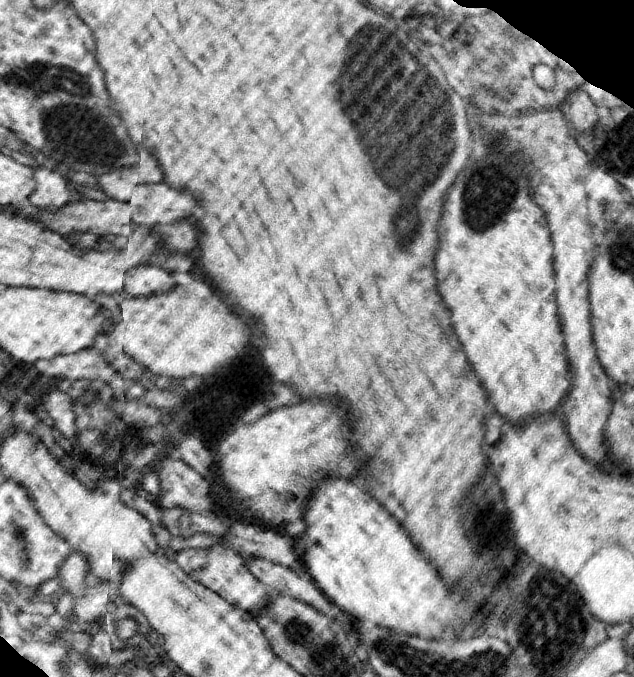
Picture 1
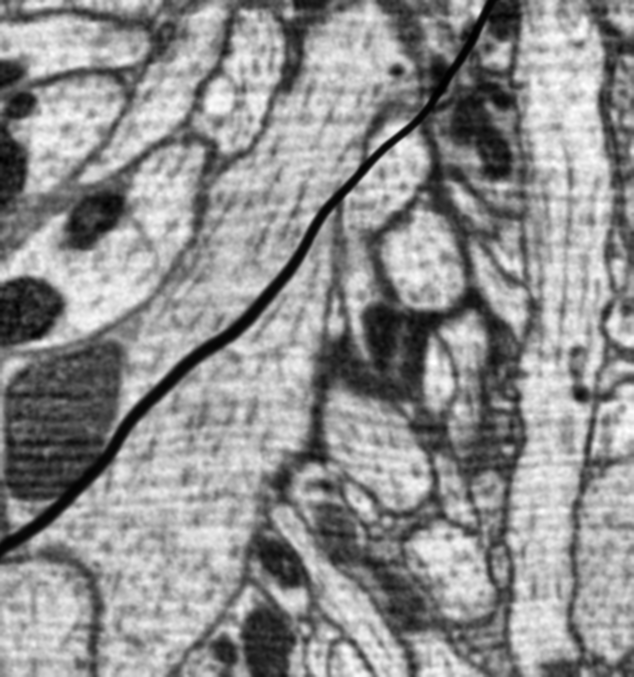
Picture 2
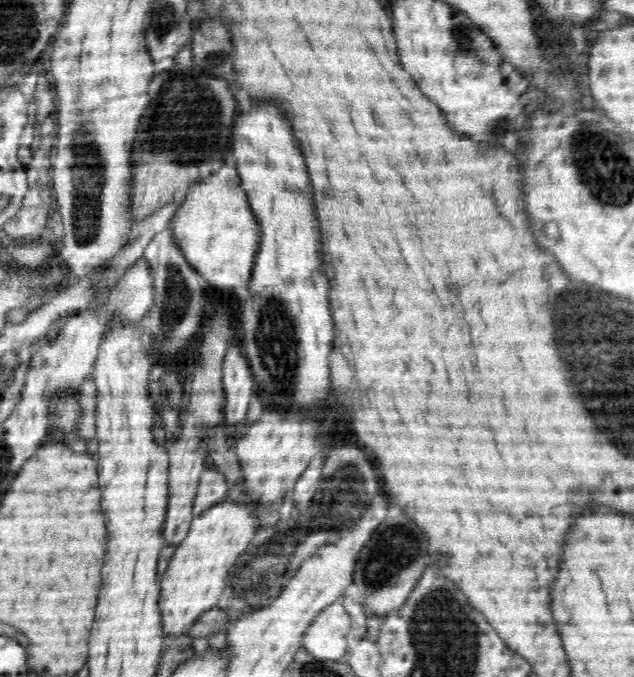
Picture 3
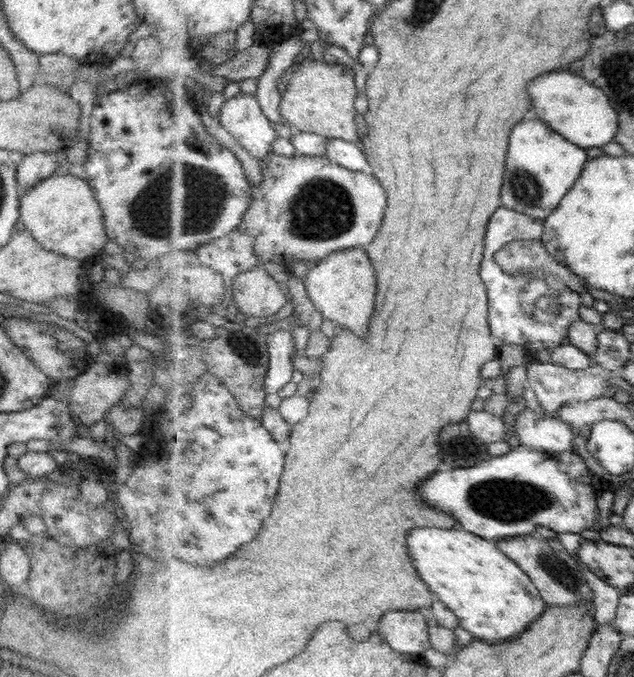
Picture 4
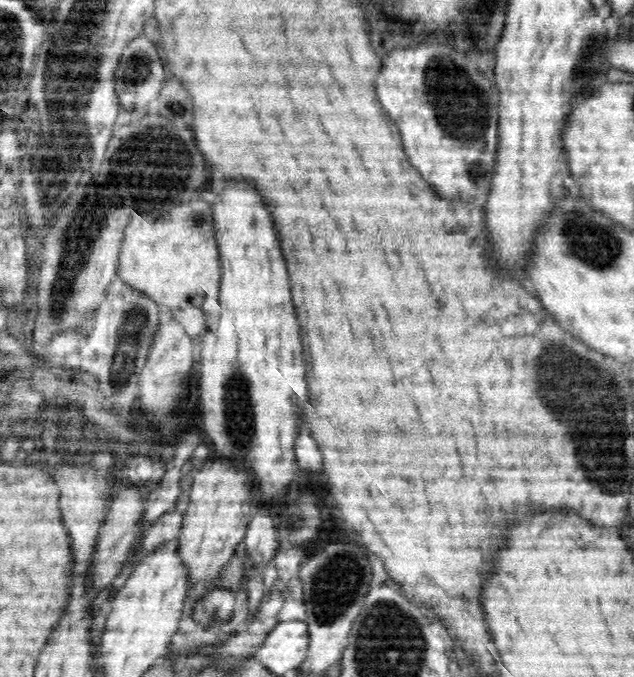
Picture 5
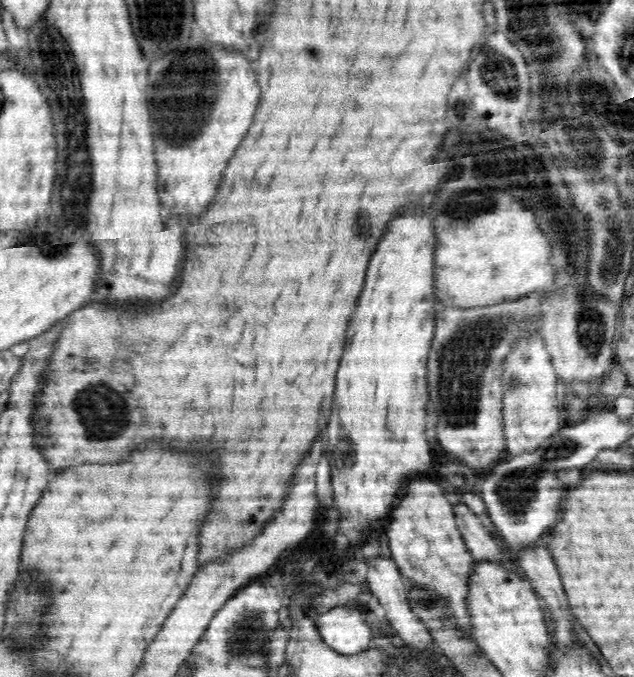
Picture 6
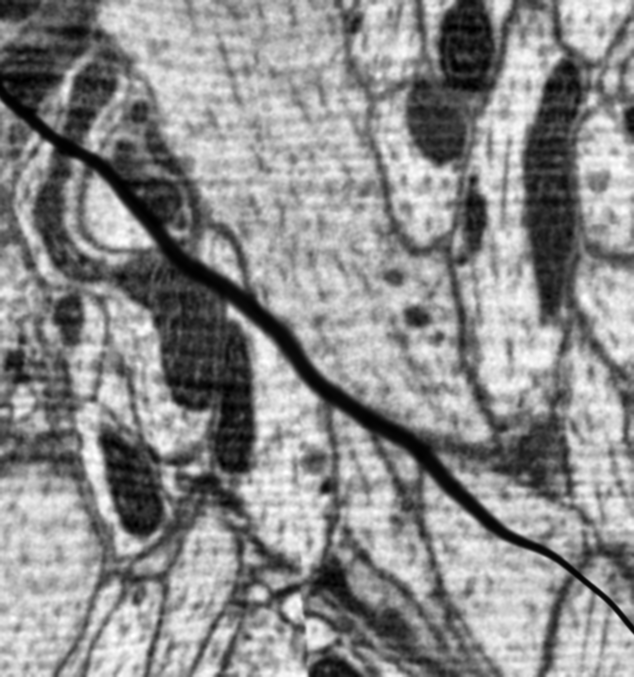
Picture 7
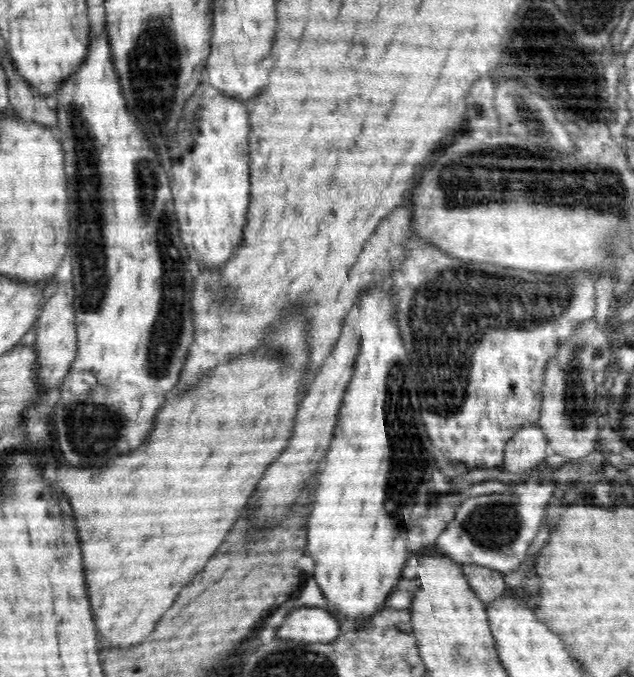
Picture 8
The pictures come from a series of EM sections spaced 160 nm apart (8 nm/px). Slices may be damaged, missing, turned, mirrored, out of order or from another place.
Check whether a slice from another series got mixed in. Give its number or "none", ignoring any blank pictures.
4

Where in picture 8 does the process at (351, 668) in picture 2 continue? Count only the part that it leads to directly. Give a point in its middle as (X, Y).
(312, 626)

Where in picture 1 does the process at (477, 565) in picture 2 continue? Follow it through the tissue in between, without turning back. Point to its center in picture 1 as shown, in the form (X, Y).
(30, 323)

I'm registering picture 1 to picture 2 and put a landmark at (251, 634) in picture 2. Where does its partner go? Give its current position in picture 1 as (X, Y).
(94, 131)

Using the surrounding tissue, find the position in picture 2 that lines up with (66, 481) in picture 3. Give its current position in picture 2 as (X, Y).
(621, 493)

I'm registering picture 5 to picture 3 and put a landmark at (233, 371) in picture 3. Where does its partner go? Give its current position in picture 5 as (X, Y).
(191, 396)

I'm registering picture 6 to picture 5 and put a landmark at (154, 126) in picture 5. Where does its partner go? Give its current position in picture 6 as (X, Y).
(475, 120)

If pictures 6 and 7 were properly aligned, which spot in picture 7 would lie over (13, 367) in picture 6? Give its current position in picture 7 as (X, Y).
(624, 413)

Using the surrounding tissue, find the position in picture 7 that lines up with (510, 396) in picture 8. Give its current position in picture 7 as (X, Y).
(131, 370)

